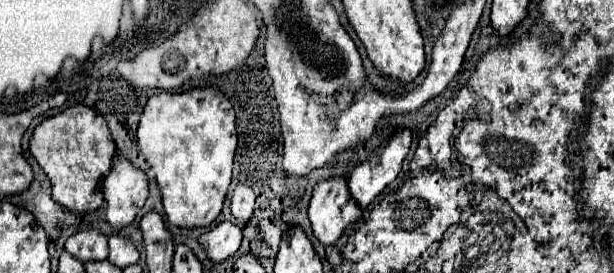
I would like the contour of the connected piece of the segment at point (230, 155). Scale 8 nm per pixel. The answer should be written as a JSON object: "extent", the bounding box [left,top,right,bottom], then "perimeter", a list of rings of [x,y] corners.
{"extent":[138,88,236,226],"perimeter":[[[192,88],[188,92],[172,94],[160,92],[148,98],[138,126],[138,148],[144,152],[156,182],[162,192],[164,210],[170,224],[176,226],[210,226],[222,210],[226,190],[232,178],[232,162],[236,152],[236,114],[230,100],[216,88]]]}

